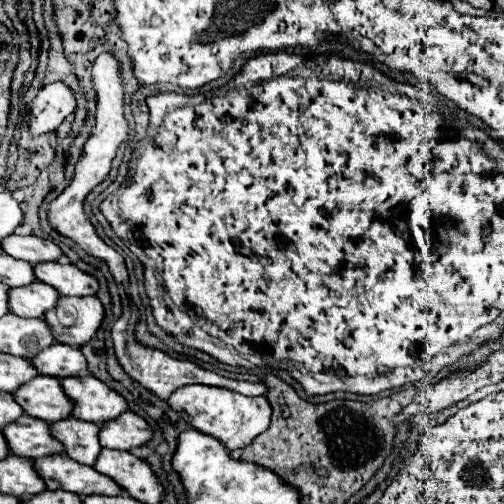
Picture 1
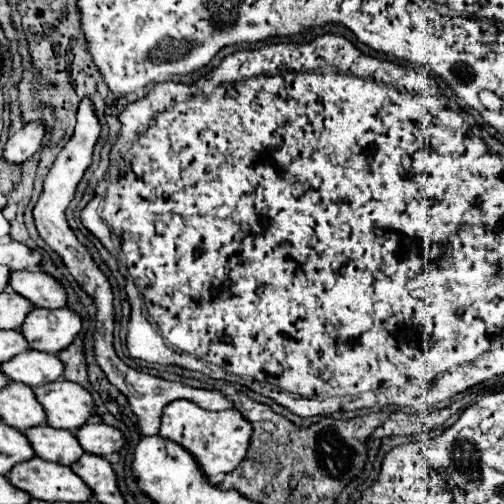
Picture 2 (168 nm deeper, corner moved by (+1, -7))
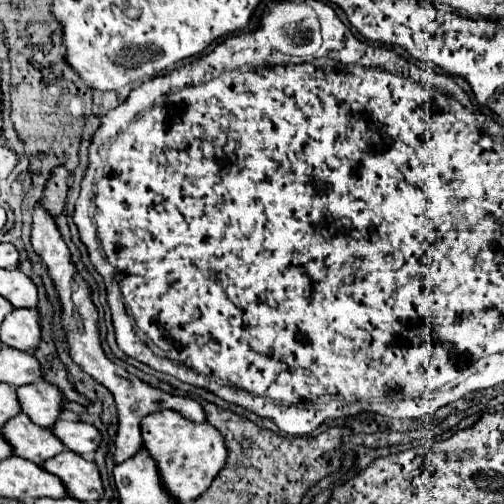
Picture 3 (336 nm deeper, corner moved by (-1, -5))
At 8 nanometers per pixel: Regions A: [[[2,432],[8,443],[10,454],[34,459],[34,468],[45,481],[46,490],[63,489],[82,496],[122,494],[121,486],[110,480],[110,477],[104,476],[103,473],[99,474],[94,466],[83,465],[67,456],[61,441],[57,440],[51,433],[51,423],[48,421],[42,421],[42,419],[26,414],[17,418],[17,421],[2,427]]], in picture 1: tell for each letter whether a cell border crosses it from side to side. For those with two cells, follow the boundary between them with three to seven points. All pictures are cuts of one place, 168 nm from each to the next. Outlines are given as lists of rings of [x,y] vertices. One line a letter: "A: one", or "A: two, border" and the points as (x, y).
A: two, border (64, 454), (52, 454), (34, 459)

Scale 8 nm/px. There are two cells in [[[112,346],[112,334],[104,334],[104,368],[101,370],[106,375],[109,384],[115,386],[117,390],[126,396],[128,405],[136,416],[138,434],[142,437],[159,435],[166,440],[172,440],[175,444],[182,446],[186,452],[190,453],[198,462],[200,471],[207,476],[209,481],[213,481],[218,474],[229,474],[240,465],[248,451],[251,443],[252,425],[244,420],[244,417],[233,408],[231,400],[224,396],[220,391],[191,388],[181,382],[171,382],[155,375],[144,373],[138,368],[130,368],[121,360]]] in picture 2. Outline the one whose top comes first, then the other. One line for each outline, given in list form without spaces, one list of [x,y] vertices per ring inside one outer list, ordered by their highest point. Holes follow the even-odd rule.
[[[104,334],[104,354],[100,354],[100,356],[104,356],[104,368],[101,368],[101,370],[106,375],[109,384],[115,386],[122,395],[126,396],[128,405],[130,405],[132,413],[136,416],[135,427],[138,428],[137,432],[142,437],[157,435],[162,411],[167,404],[175,400],[188,400],[195,403],[196,406],[211,412],[219,412],[233,407],[232,401],[228,400],[228,397],[224,396],[220,391],[191,388],[191,386],[181,382],[171,382],[155,375],[151,376],[151,374],[144,373],[138,368],[130,368],[116,355],[114,349],[114,346],[112,346],[112,334]]]
[[[180,399],[167,404],[160,417],[157,435],[182,446],[198,462],[200,471],[213,481],[218,474],[229,474],[240,465],[251,443],[252,425],[235,410],[229,408],[219,412],[204,410],[195,403]]]

